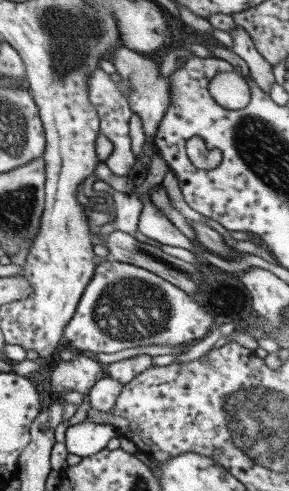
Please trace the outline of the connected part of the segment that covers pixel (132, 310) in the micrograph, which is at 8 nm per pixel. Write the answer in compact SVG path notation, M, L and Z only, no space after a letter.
M100 259L93 278L86 286L72 319L64 328L64 337L72 347L92 353L116 353L130 347L146 345L186 345L186 341L199 341L206 337L213 321L190 295L162 276L150 273L134 264L109 262Z

